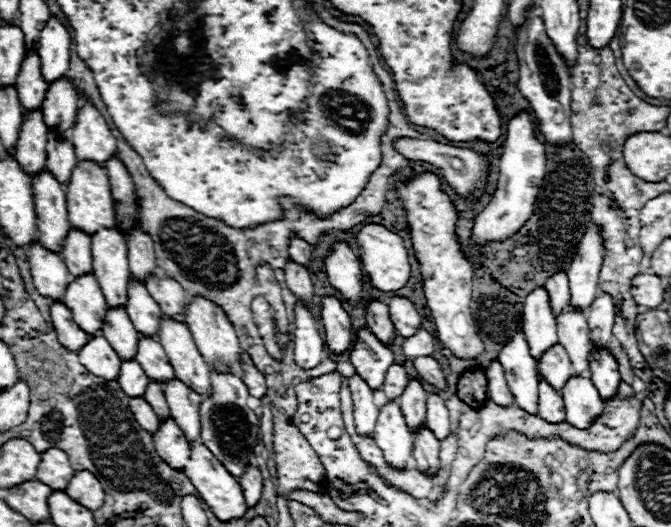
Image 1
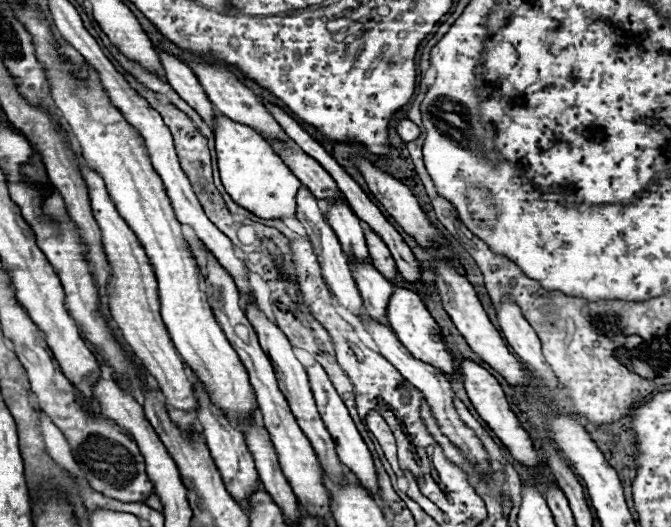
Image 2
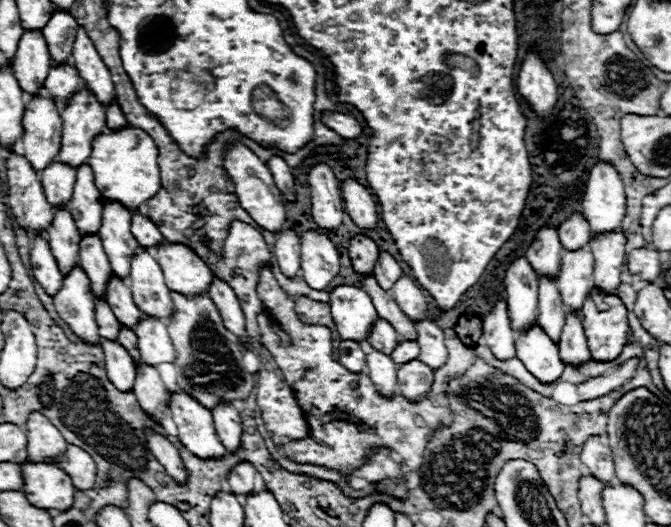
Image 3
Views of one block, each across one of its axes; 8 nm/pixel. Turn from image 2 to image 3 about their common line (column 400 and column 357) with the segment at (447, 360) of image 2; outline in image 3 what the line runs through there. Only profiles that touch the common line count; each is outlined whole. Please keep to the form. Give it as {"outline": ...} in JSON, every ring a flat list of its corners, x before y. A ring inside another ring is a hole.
{"outline":[[336,286,330,292,330,310,336,322,340,340,362,342,368,338,378,312,372,304,372,298,356,286]]}

